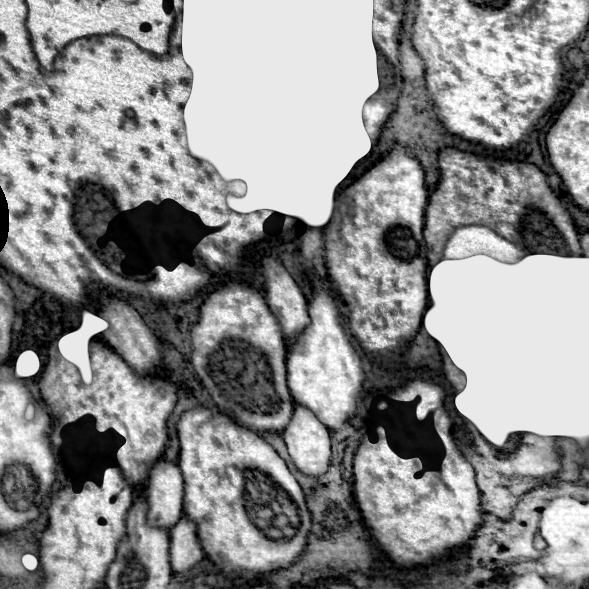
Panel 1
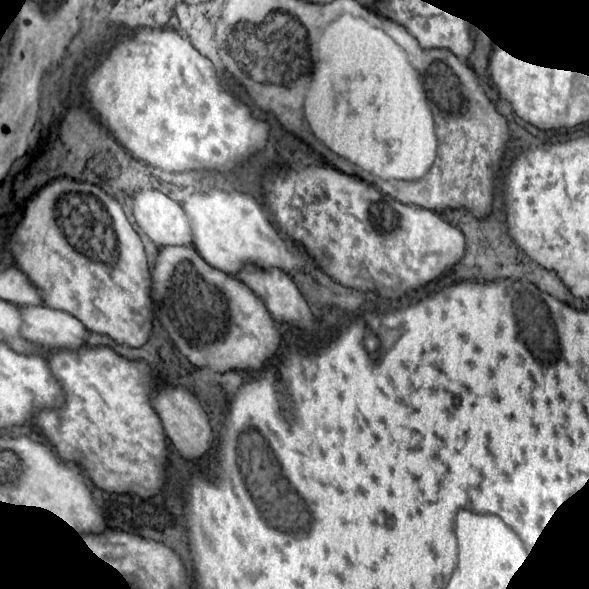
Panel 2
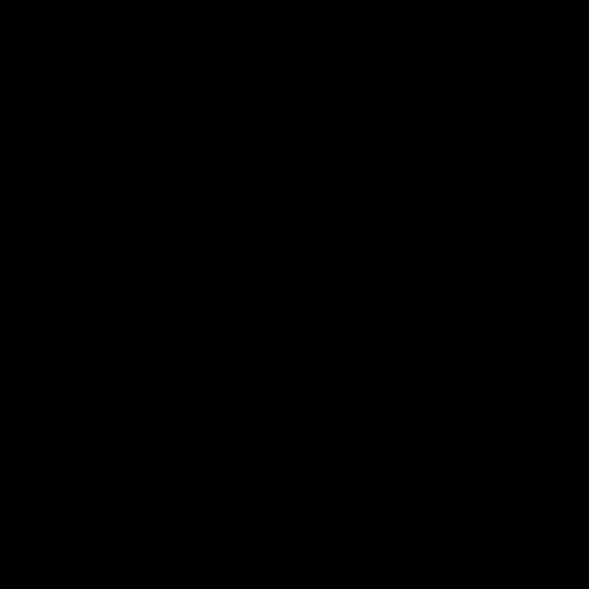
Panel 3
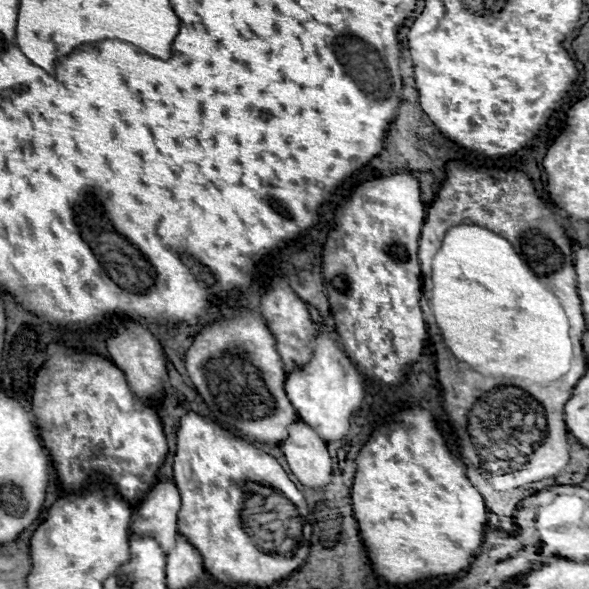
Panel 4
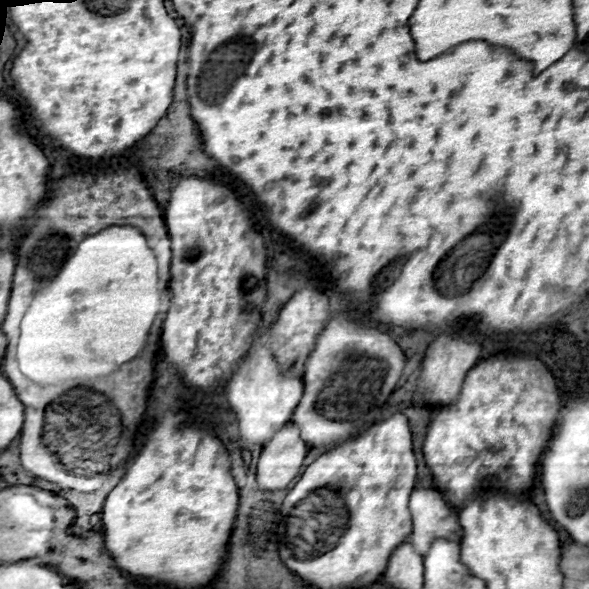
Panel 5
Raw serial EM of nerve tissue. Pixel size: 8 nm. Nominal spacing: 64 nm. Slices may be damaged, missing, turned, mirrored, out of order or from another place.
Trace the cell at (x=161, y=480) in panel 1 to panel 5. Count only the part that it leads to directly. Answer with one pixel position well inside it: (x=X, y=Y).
(x=433, y=519)

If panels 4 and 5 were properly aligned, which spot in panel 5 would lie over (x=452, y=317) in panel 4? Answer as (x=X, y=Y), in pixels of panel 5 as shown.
(x=136, y=317)

